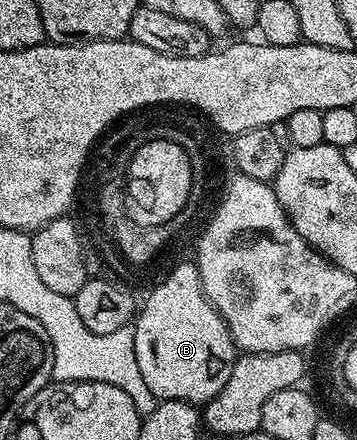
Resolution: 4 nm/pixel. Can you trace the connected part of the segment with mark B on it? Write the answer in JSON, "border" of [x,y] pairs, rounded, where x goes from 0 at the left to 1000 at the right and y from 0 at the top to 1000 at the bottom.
{"border":[[[518,607],[482,609],[473,620],[417,668],[415,684],[406,691],[401,684],[375,727],[375,805],[387,841],[398,841],[398,868],[420,877],[440,911],[507,909],[569,923],[613,895],[622,877],[633,877],[633,859],[644,859],[644,841],[655,841],[667,816],[667,793],[633,732],[577,677],[566,650],[549,652],[549,623]]]}

